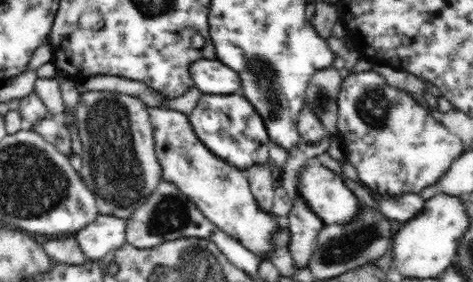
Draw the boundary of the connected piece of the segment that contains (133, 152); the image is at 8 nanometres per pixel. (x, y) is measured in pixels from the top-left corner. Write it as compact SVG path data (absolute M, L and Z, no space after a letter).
M85 91L80 93L80 98L78 105L76 106L75 116L78 124L78 134L82 143L82 164L80 170L80 176L89 187L89 190L95 195L96 205L98 206L99 214L116 216L117 218L128 219L133 212L137 210L142 204L145 204L145 201L152 192L157 188L158 184L161 184L161 181L164 180L162 177L162 168L157 158L155 152L155 141L153 134L153 125L149 118L149 111L147 111L147 105L141 101L140 98L125 94L118 93L113 91Z

